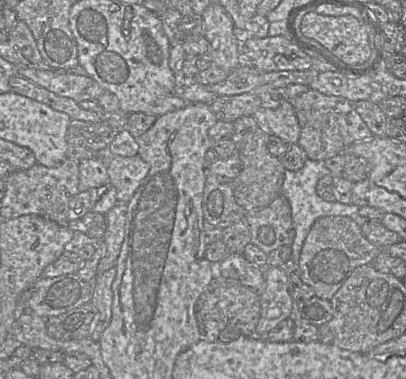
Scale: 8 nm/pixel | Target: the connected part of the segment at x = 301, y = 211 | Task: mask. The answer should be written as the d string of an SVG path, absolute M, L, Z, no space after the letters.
M307 159L303 167L297 171L286 170L284 173L284 181L281 187L281 195L284 196L291 207L291 218L295 236L291 244L291 257L287 262L287 268L294 270L299 262L301 249L304 240L309 233L313 223L324 216L347 216L354 220L360 227L367 223L368 220L362 217L358 210L359 207L354 204L343 204L338 201L328 202L320 198L316 192L317 182L324 176L329 175L330 172L323 160Z

